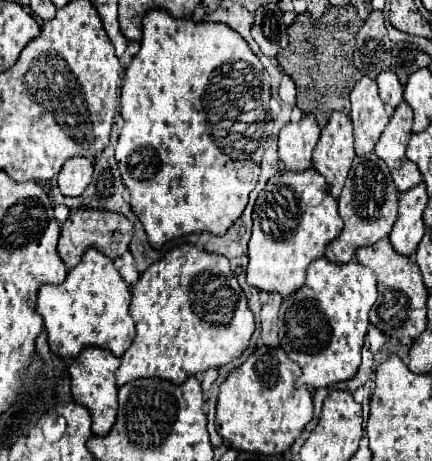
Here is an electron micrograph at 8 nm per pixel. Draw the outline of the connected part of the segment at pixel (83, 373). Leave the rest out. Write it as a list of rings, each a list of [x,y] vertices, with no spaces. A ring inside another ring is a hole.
[[[94,346],[84,348],[68,366],[72,398],[74,398],[74,402],[88,408],[88,412],[92,416],[92,432],[96,436],[106,436],[116,422],[118,386],[114,380],[114,372],[118,370],[118,366],[120,366],[120,358],[112,356],[110,352],[106,352],[102,348],[94,348]]]

